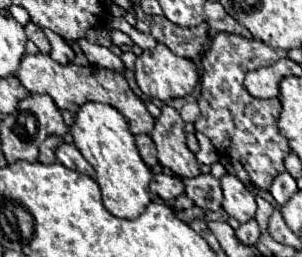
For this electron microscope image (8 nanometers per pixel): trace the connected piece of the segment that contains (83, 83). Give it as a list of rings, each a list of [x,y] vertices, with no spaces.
[[[24,55],[22,63],[16,71],[16,77],[22,81],[22,85],[32,91],[32,93],[48,93],[54,103],[58,105],[58,109],[68,109],[68,111],[76,111],[82,103],[86,101],[100,101],[100,103],[108,103],[114,109],[118,109],[128,125],[130,125],[130,133],[132,135],[142,135],[142,133],[152,133],[154,129],[154,117],[148,113],[146,105],[140,101],[140,97],[134,95],[134,91],[128,87],[124,75],[116,73],[116,71],[108,71],[102,67],[78,67],[78,65],[58,65],[50,55]]]

